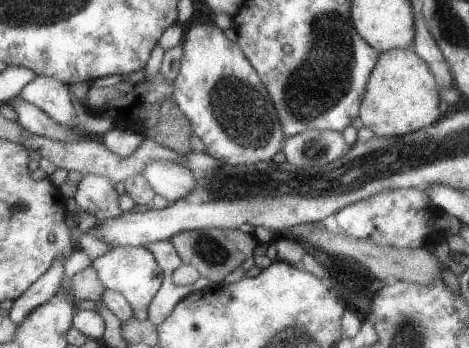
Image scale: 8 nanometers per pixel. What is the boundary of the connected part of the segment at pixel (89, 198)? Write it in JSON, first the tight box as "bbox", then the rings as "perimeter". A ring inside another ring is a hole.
{"bbox":[72,174,122,219],"perimeter":[[[85,174],[76,185],[72,198],[83,214],[90,213],[98,219],[108,219],[122,214],[117,204],[117,196],[113,183],[107,178]]]}

